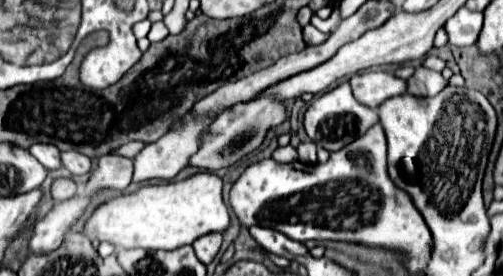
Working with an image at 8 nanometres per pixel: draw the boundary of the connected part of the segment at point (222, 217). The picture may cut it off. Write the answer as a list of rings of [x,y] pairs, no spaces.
[[[197,173],[183,181],[145,185],[137,193],[111,199],[93,211],[85,223],[85,231],[95,233],[99,241],[109,241],[123,249],[143,247],[157,251],[191,245],[201,235],[225,233],[229,223],[231,217],[223,201],[221,177],[215,173]]]

